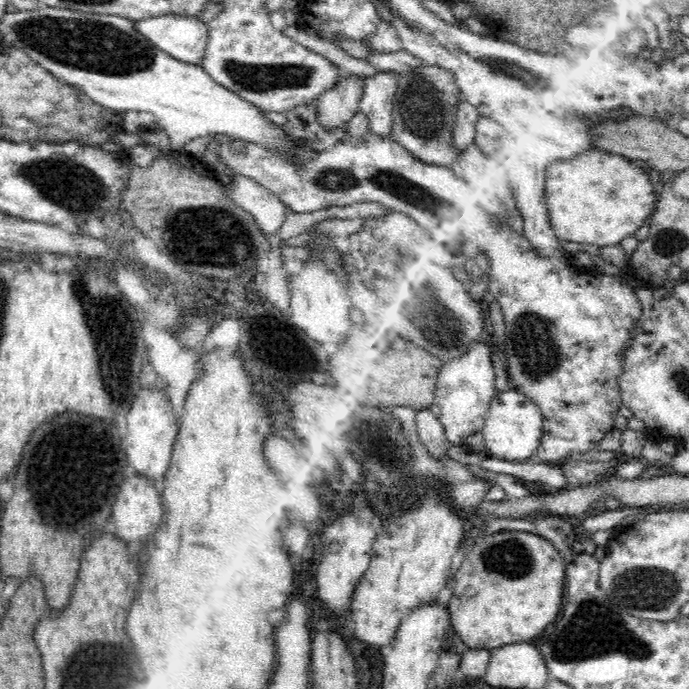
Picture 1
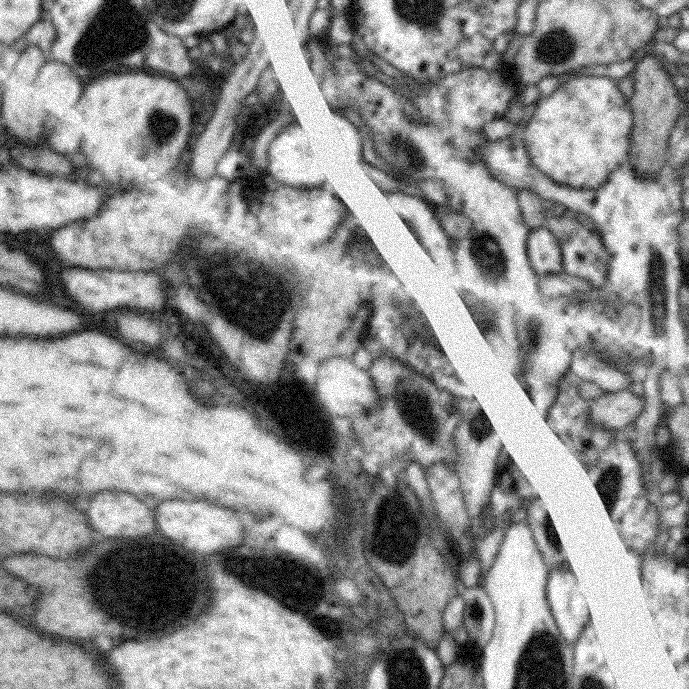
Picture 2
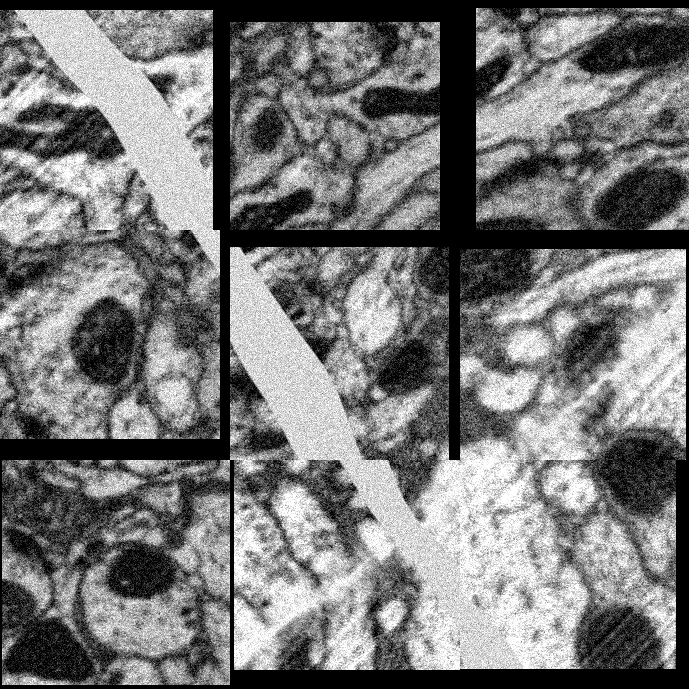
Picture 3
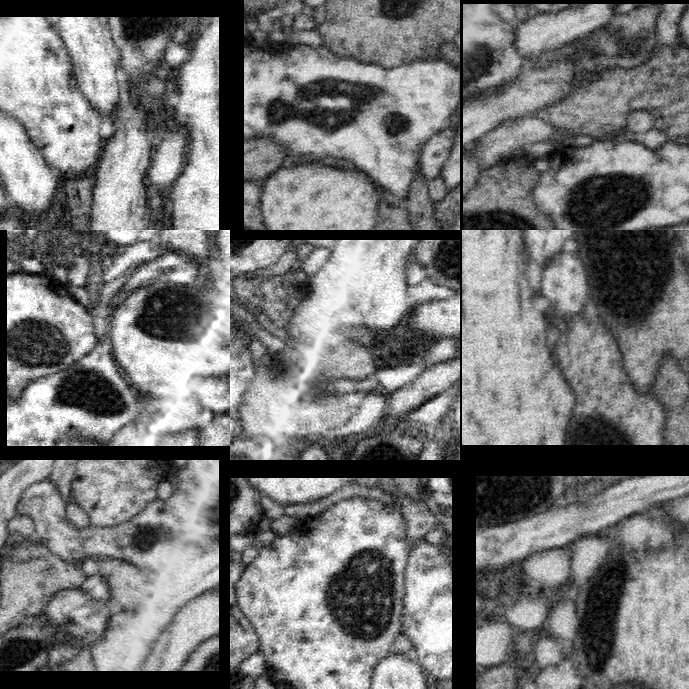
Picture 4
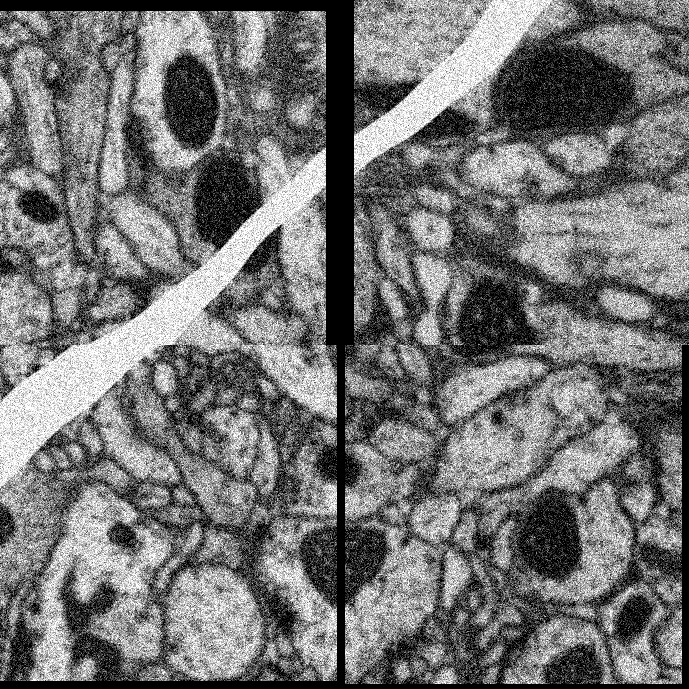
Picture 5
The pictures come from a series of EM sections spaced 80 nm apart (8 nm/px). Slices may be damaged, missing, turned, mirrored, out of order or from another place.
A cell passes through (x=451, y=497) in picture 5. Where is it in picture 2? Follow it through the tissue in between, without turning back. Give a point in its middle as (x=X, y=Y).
(x=301, y=156)

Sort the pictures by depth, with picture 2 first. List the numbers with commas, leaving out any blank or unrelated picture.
2, 1, 3, 4, 5

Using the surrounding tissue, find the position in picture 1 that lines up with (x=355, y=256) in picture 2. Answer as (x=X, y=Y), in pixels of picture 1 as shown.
(x=442, y=340)

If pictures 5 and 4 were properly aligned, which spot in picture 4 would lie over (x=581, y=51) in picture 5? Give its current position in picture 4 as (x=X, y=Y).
(x=669, y=290)

